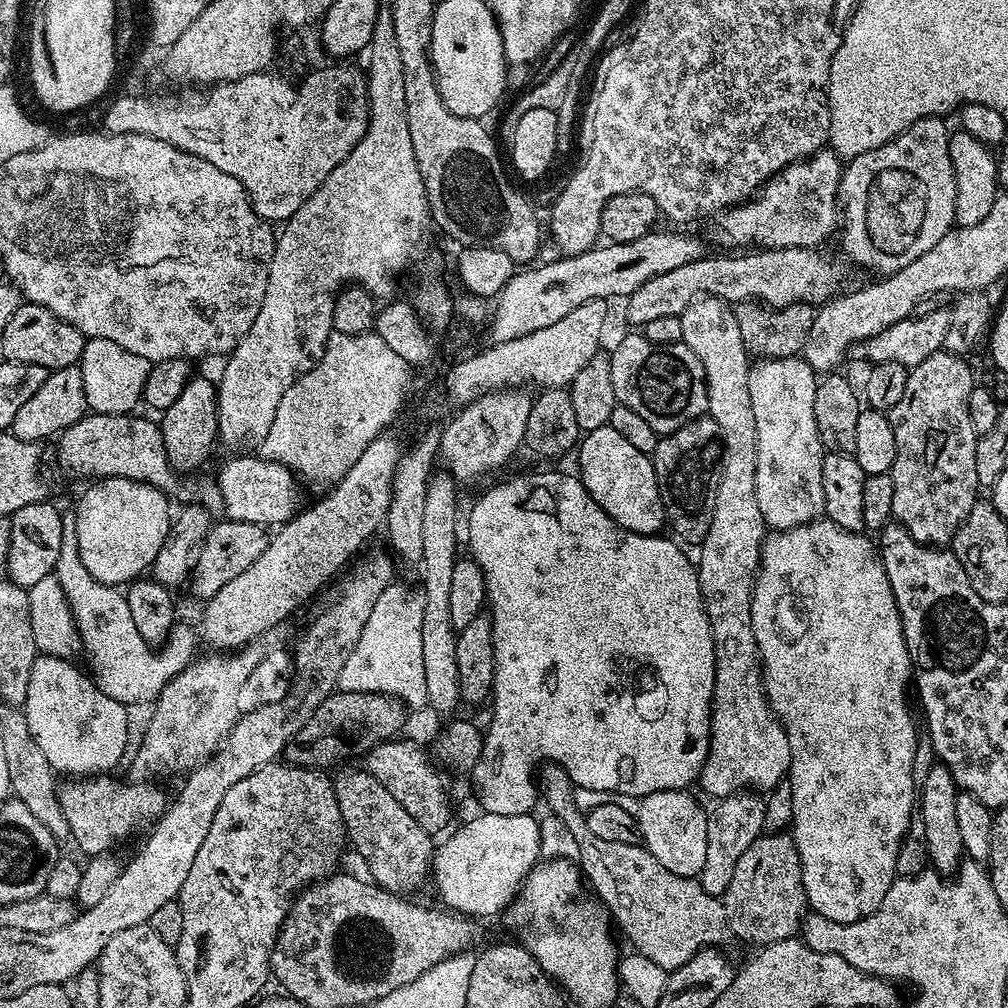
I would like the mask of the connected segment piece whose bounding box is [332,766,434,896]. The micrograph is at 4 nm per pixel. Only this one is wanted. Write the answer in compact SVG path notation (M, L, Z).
M352 766L341 767L339 769L341 772L332 780L334 794L338 798L338 810L342 814L347 843L349 845L352 843L353 850L360 855L361 862L368 867L368 872L372 875L369 877L377 887L386 889L392 895L412 894L408 892L418 889L427 876L429 879L432 872L433 833L422 830L422 826L418 826L418 822L414 822L414 818L410 818L410 814L406 814L402 806L398 806L398 801L392 797L390 790L386 790L386 786L382 786L382 782L378 782L378 778L374 778L367 770L355 772L354 769L348 767Z

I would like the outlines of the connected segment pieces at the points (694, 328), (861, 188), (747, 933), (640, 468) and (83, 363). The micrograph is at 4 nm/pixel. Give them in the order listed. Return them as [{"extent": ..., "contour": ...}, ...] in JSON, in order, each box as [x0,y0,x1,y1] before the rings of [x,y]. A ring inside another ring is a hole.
[{"extent":[679,295,792,798],"contour":[[[703,295],[693,300],[679,317],[682,343],[694,350],[698,362],[702,362],[708,387],[707,415],[714,418],[722,445],[710,530],[698,548],[700,593],[716,647],[710,742],[698,785],[706,795],[715,798],[745,790],[768,794],[786,779],[792,755],[790,738],[786,738],[786,730],[776,719],[764,694],[752,629],[752,587],[760,568],[760,547],[764,545],[766,525],[754,490],[758,438],[754,430],[754,406],[750,406],[750,349],[742,338],[740,319],[727,300]]]},{"extent":[839,116,956,277],"contour":[[[927,116],[914,122],[878,150],[866,150],[843,165],[840,173],[839,207],[842,209],[840,244],[844,252],[860,268],[869,268],[881,277],[910,266],[914,258],[922,258],[956,224],[956,183],[950,162],[950,128],[938,116]]]},{"extent":[722,831,809,946],"contour":[[[783,831],[757,838],[750,850],[738,858],[738,866],[734,866],[734,875],[722,899],[728,930],[733,937],[756,944],[752,946],[793,939],[801,931],[809,907],[802,882],[802,866],[791,835]]]},{"extent":[579,423,666,536],"contour":[[[608,423],[598,430],[587,433],[579,441],[580,481],[586,486],[590,498],[606,510],[606,514],[618,526],[643,536],[655,536],[666,524],[666,501],[660,495],[660,487],[654,474],[651,456],[642,454],[618,430],[614,430]]]},{"extent":[79,338,152,416],"contour":[[[106,338],[85,339],[79,366],[82,370],[82,386],[86,386],[89,409],[105,416],[131,413],[135,409],[132,407],[141,403],[146,374],[150,374],[152,369],[152,364],[146,358],[130,354],[130,350],[122,350],[122,346],[106,342]]]}]

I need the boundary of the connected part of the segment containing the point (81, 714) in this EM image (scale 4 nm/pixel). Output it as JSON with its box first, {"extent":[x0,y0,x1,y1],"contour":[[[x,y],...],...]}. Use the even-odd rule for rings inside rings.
{"extent":[22,655,129,778],"contour":[[[37,655],[30,670],[30,690],[26,690],[26,702],[22,706],[26,726],[30,726],[34,742],[38,742],[42,754],[46,754],[46,762],[50,762],[50,766],[57,773],[68,772],[64,774],[72,778],[91,778],[97,774],[111,773],[111,768],[123,758],[124,751],[125,756],[129,751],[129,709],[110,698],[110,694],[102,694],[91,675],[83,667],[75,668],[72,663],[71,659]]]}

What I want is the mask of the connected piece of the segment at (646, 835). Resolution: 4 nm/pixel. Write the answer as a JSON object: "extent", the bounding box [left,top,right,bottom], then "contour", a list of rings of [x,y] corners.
{"extent":[634,788,709,877],"contour":[[[675,788],[674,790],[658,790],[654,794],[639,797],[637,808],[634,808],[634,823],[638,829],[639,839],[650,854],[679,876],[699,877],[702,862],[706,862],[706,830],[709,813],[691,796],[691,791]]]}

